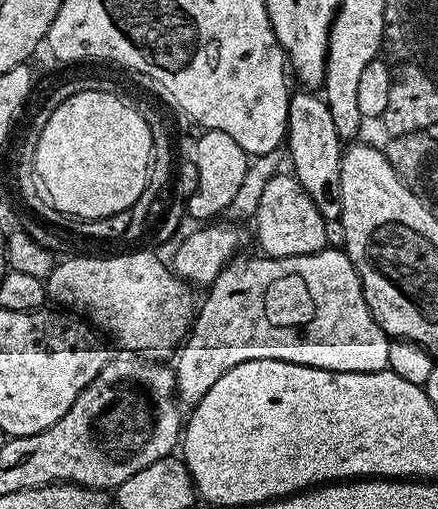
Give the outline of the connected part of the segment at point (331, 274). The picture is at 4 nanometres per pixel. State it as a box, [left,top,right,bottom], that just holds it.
[175,250,390,405]

